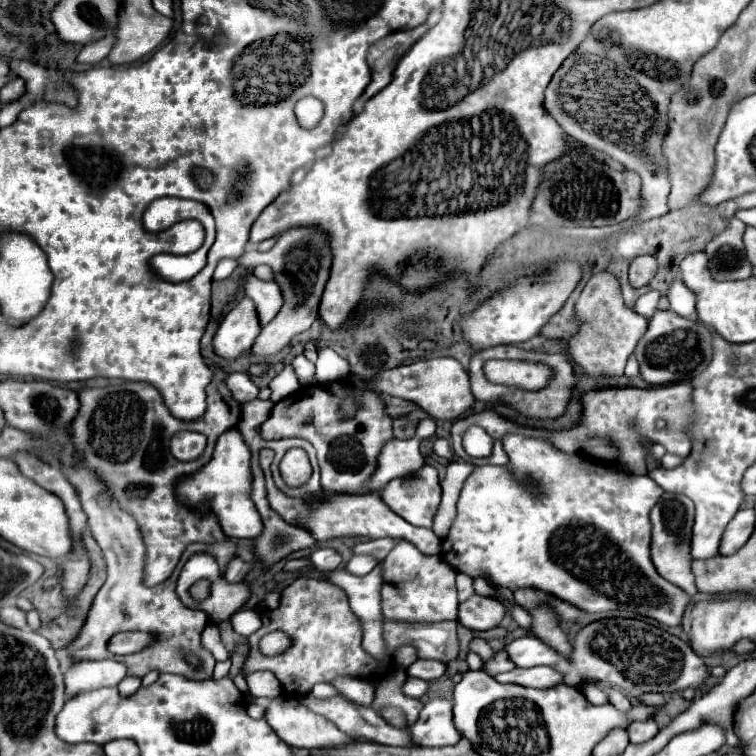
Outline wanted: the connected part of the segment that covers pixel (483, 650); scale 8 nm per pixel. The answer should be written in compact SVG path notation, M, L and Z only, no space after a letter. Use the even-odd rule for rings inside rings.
M475 637L475 639L471 639L471 643L469 643L469 649L471 651L475 651L475 653L479 653L481 657L483 657L483 661L485 659L489 659L491 655L493 655L493 649L483 641L483 639L479 639L479 637Z

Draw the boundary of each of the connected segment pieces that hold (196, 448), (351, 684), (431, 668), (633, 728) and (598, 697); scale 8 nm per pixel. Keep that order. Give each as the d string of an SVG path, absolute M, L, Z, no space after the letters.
M179 431L171 437L171 455L178 461L191 461L199 457L207 443L207 438L195 431Z
M337 679L333 685L339 689L341 695L359 705L371 705L375 695L375 687L365 679Z
M415 661L413 665L409 665L407 675L409 677L423 677L423 673L445 673L445 665L441 661Z
M645 719L645 721L635 721L627 727L627 733L629 733L629 741L631 743L643 743L651 737L655 737L659 731L655 719Z
M587 683L585 689L583 689L583 695L585 695L593 705L605 705L605 703L609 703L609 695L607 695L605 689L599 687L599 685Z

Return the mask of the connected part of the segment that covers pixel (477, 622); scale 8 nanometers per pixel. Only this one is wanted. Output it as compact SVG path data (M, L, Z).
M473 595L471 599L459 603L459 623L473 631L487 631L501 623L505 615L505 605L497 597Z

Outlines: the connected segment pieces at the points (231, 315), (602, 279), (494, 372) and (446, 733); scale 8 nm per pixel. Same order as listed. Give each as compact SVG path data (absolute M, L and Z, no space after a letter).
M243 297L219 323L213 337L213 351L223 359L237 359L253 347L259 331L255 305L249 297Z
M595 273L583 287L573 309L573 315L579 319L579 329L569 341L569 353L593 379L623 375L635 343L647 329L647 319L625 307L619 286L619 281L611 273Z
M499 359L485 361L483 371L491 383L519 387L525 391L539 391L547 387L555 375L555 371L543 363L499 361Z
M434 699L425 704L419 719L409 727L415 735L415 743L421 747L445 747L455 745L461 739L453 722L453 706L449 700Z

